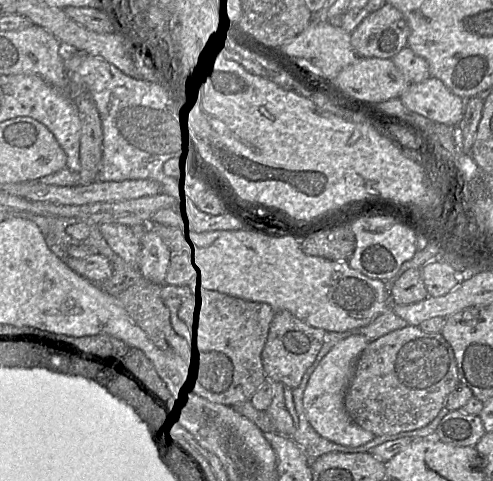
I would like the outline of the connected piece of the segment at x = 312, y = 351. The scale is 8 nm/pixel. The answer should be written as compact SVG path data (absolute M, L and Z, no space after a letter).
M287 310L276 311L262 352L267 379L282 382L291 389L298 387L306 370L313 364L321 350L326 333L324 329L304 323Z

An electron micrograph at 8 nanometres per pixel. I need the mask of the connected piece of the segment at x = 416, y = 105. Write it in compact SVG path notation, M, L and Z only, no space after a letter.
M438 78L411 83L399 98L411 112L450 127L457 127L464 115L466 100L454 94Z

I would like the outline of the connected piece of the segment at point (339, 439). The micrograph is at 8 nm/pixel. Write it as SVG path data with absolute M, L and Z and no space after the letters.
M352 335L336 343L310 376L304 391L303 406L310 425L323 438L343 446L358 447L375 438L372 432L364 430L350 419L344 406L345 391L356 361L369 342L363 335Z

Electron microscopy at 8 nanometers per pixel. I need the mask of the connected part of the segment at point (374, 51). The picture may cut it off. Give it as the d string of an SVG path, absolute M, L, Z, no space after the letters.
M386 3L351 33L351 45L358 57L392 59L407 47L409 35L410 28L402 12Z

